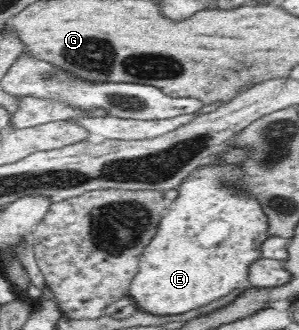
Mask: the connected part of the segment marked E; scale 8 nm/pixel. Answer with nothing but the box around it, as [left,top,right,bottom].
[128,143,271,314]

